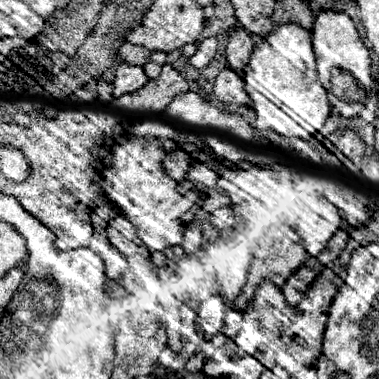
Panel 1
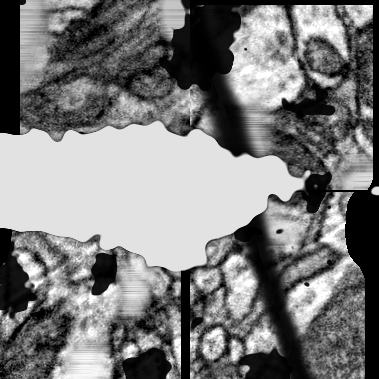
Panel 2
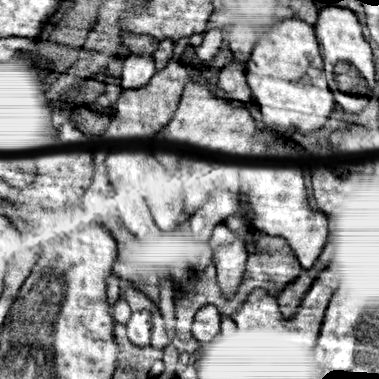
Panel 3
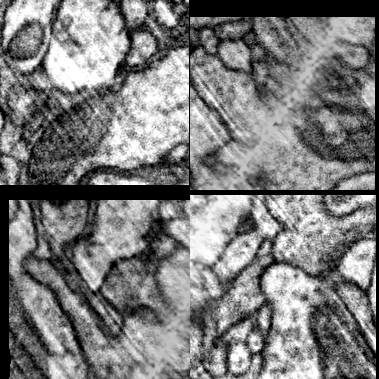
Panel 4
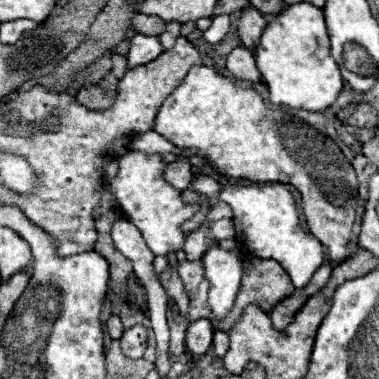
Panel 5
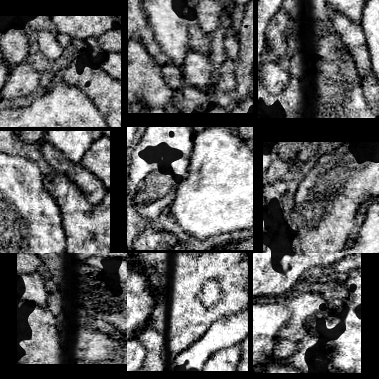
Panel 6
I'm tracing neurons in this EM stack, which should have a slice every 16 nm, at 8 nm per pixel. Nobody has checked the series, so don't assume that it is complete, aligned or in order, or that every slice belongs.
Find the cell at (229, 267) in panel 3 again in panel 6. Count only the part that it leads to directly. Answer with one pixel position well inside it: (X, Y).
(164, 0)

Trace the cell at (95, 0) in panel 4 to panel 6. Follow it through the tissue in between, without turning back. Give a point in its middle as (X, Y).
(226, 182)

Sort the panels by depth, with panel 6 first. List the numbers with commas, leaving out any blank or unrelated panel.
6, 1, 5, 2, 3, 4

